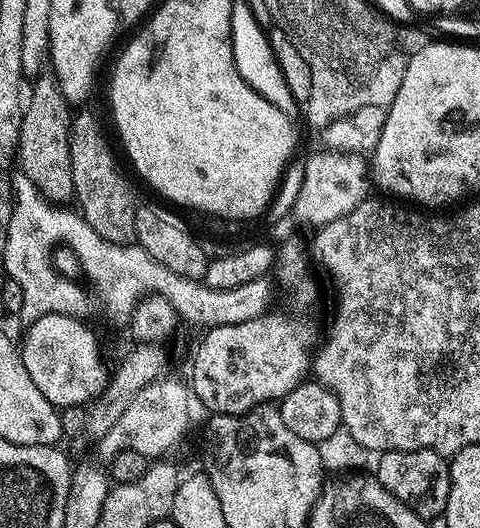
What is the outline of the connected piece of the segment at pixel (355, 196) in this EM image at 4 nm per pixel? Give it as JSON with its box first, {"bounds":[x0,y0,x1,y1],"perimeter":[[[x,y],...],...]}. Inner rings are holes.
{"bounds":[292,151,370,228],"perimeter":[[[319,151],[307,160],[301,171],[302,187],[292,211],[294,220],[297,219],[306,226],[314,226],[313,228],[324,227],[332,221],[337,221],[338,218],[345,217],[351,210],[364,203],[370,194],[368,164],[363,155]]]}

